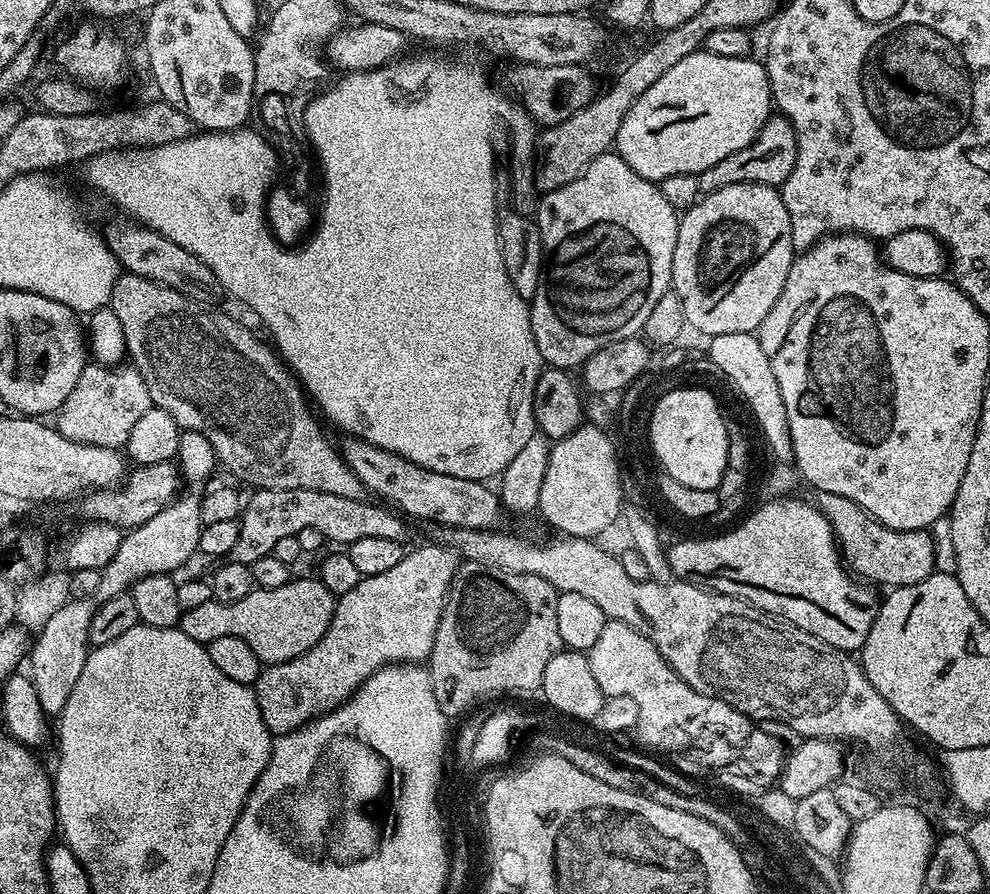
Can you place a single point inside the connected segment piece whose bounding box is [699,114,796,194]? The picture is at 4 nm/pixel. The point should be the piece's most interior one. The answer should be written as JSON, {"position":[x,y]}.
{"position":[768,160]}

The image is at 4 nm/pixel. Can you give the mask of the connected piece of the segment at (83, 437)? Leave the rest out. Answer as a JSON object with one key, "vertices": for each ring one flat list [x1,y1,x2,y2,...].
{"vertices":[[95,362,85,363,84,377,77,382,74,390,70,390,66,402,55,413,54,427,70,442,120,450,127,445,130,430,134,430,138,418,142,418,142,414,153,407,152,399,137,368,109,367,108,384,102,377,96,376,99,372,102,372,101,365]]}

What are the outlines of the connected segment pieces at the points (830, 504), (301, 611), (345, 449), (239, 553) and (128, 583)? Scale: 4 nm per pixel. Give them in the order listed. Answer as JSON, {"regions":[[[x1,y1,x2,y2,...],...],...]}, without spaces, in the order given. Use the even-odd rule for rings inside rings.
{"regions":[[[816,492,814,503,830,522,845,565,861,581,885,584,888,590,914,586,914,582,922,582,937,567,936,544,932,541,931,531,894,530,882,526,882,522,862,510,862,506,850,502,850,498,842,498,842,494]],[[293,578,288,581,286,586,278,586,278,590,253,587,252,592,246,594,246,598,227,606,213,599,202,602,202,606,187,609,181,615,178,627,190,638,194,638,194,642,205,646,214,642,214,638,241,636,265,665,281,664,290,658,298,658,304,652,309,652,314,646,314,642,318,642,322,638,322,634,326,634,326,630,330,626,330,618,336,609,336,601,337,597,332,596,330,590,326,590,326,586,322,586,320,579,299,580,299,578]],[[359,438,345,439,338,451,344,457,346,466,359,480,365,489,372,492,385,505,391,506,405,517,413,516,416,520,433,520,431,523,446,528,483,528,492,530,497,527,502,513,500,497,488,489,487,483,470,478,454,478,454,474,438,474,426,470,406,458,393,452,382,450]],[[258,488,251,493,253,496,247,497,246,503,242,508,242,515,239,517,240,533,238,534,238,542,236,543,236,551,234,553,235,563,251,565,258,562,258,558,263,556,271,556,274,545,281,538,290,538,296,536,298,530,306,530,313,528,318,530,318,534,322,534,325,541,334,543,336,546,347,546,358,542,358,538,390,538,391,540,407,541,408,528,405,517,397,514,395,511,389,510,387,507,376,504,368,504,365,499,354,500,352,498,338,498,338,494,326,494,318,490,278,490,277,488]],[[185,494,177,495,176,499,172,501,172,503,165,506,161,512,156,512,154,514,154,518,150,518,145,522,145,524,137,524,131,530,132,533,125,535,123,539,120,541,120,545,118,546,118,554,114,554,113,556,109,556,108,564,104,569,100,572,100,588,108,594,124,594,131,589,132,585,136,583,137,580,140,579,141,576,156,576,159,574,172,574,175,573,175,568,180,568,184,563,187,562,188,559,191,558,192,555,197,555,198,549,200,547,200,529,202,527,200,522,200,496,194,494,194,496,184,496]]]}

